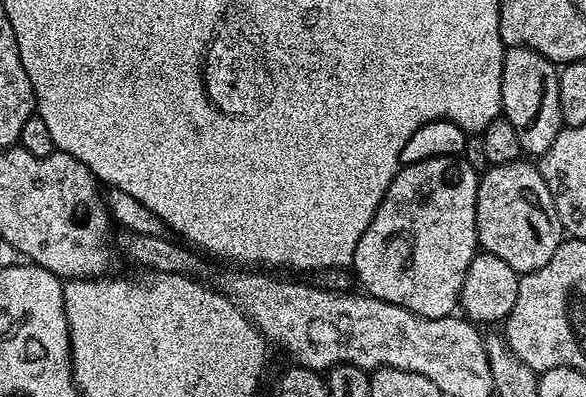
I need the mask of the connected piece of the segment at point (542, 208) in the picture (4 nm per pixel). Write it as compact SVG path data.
M526 160L490 166L480 176L475 208L475 226L482 252L505 259L520 275L545 267L545 263L553 259L553 251L565 240L553 195L538 168Z

